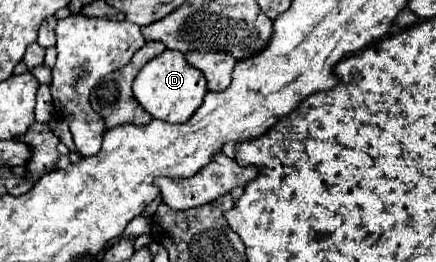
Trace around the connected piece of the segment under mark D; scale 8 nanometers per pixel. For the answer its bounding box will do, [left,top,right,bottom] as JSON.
[133,50,207,122]

